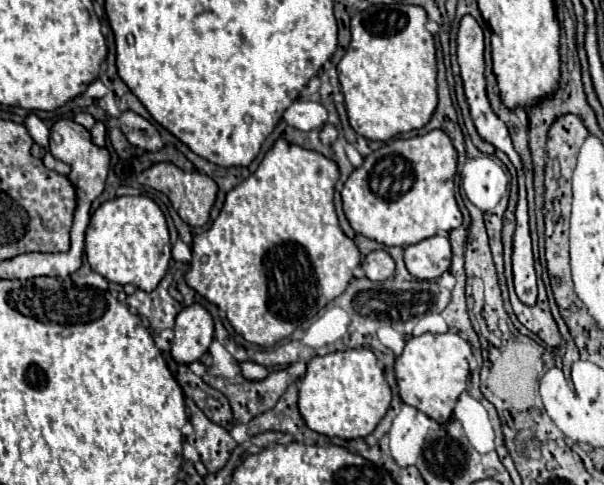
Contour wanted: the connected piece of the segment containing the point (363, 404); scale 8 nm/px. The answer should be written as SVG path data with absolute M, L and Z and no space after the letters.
M346 349L314 357L298 391L298 409L312 431L328 437L368 437L390 407L390 385L370 349Z

